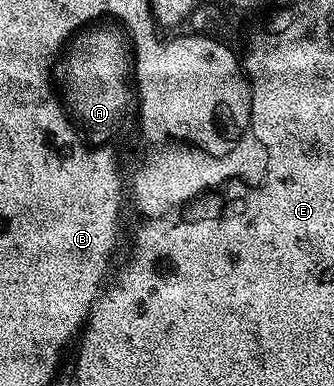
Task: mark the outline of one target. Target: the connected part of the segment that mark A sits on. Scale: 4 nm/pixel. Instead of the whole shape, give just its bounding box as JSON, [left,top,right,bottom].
[50,18,146,164]

